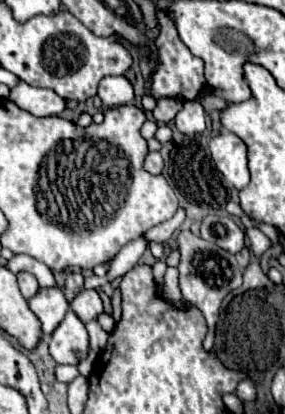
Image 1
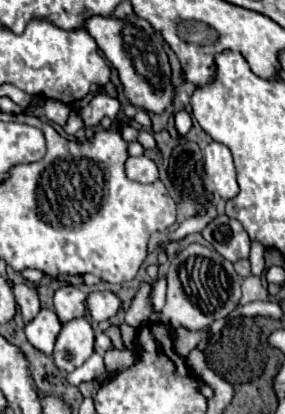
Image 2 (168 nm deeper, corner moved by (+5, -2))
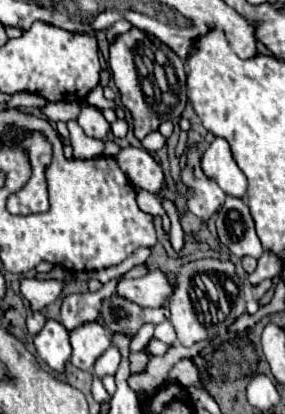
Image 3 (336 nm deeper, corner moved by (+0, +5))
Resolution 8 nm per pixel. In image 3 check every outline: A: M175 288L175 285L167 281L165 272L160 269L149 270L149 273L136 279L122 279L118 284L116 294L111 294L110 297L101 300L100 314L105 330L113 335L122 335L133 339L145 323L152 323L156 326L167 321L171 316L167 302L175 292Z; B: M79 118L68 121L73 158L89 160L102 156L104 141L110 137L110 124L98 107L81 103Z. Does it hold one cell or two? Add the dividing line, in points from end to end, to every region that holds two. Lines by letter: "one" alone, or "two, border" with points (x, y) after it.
A: two, border (116, 294), (118, 293), (140, 306), (160, 307), (166, 305)
B: two, border (76, 120), (75, 122), (88, 136), (104, 140)

